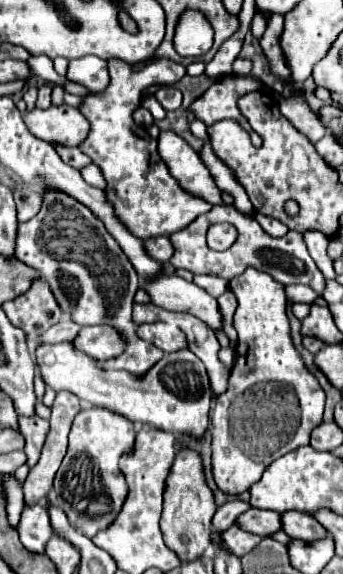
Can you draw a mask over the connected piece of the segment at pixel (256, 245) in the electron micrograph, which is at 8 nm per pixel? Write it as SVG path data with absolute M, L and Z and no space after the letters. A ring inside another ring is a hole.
M214 205L212 211L208 211L206 215L200 215L194 223L190 223L190 227L186 227L186 231L178 231L178 235L170 235L170 239L174 239L174 249L176 249L170 263L176 269L182 267L182 269L188 269L192 273L218 275L218 277L230 281L234 275L240 275L246 267L252 265L254 269L266 271L268 275L278 279L282 285L302 283L302 285L308 285L314 291L318 291L318 295L322 295L322 291L324 291L324 275L318 271L316 263L310 259L310 253L306 249L302 233L288 231L280 239L270 237L258 225L258 221L254 217L240 213L236 207ZM220 221L232 223L238 229L238 239L236 239L234 247L230 247L226 251L212 251L206 243L207 229L214 223L220 223Z

